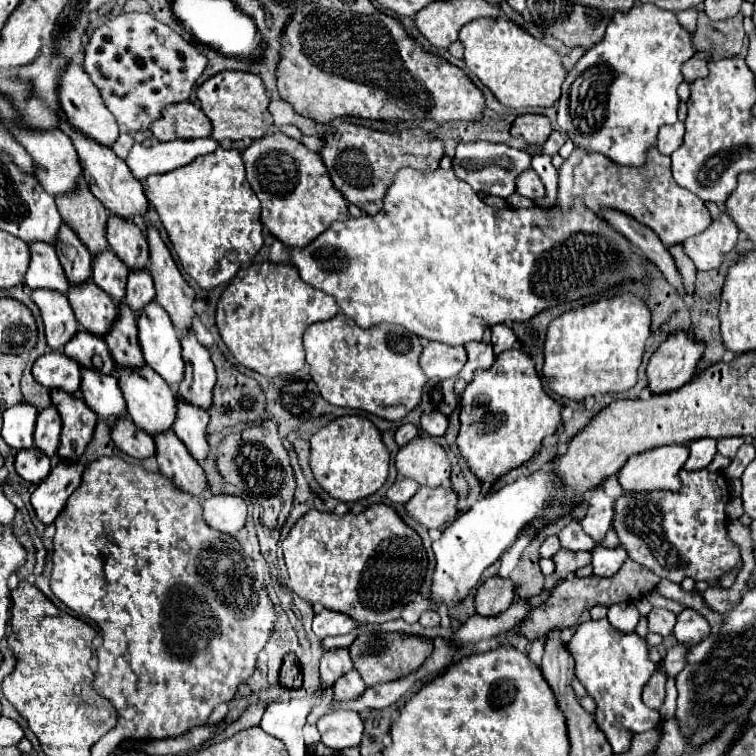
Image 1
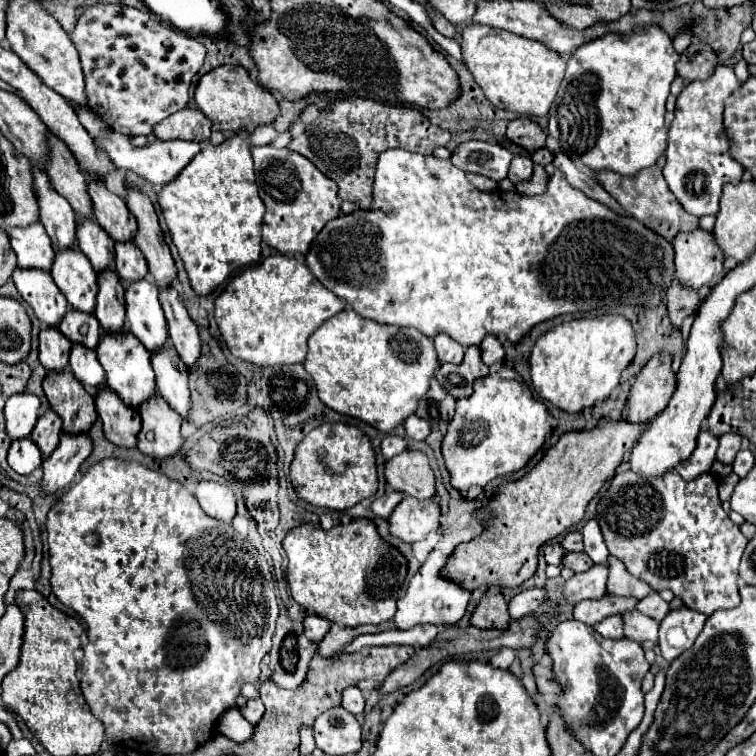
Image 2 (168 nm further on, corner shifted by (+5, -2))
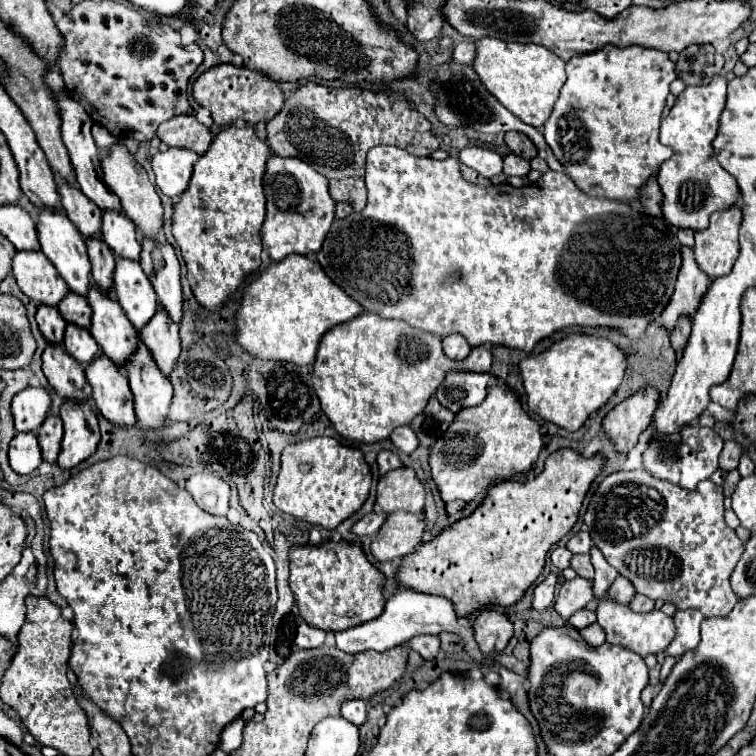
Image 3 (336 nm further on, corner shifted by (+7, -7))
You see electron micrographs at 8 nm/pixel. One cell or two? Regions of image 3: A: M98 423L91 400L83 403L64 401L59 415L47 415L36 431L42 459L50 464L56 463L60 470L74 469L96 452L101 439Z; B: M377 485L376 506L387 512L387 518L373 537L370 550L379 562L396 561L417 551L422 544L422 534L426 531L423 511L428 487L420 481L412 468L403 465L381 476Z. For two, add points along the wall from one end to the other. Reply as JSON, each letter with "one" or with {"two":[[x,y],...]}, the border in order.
{"A":{"two":[[59,414],[62,421],[62,436],[55,462]]},"B":{"two":[[422,513],[396,510],[387,515]]}}

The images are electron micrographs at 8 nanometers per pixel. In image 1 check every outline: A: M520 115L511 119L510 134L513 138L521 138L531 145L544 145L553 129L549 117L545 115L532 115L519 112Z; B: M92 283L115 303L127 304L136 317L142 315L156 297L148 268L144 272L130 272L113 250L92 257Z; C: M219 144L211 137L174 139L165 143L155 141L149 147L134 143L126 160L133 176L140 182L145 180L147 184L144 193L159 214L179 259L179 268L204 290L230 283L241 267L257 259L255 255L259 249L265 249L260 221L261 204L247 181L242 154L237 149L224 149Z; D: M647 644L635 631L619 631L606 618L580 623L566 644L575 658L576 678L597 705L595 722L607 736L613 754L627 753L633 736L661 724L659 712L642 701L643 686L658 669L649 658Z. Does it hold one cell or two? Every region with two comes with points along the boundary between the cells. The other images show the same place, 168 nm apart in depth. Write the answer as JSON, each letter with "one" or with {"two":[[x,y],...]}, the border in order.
{"A":"one","B":{"two":[[129,271],[126,287],[124,303]]},"C":{"two":[[219,147],[213,152],[197,156],[182,167],[149,174],[144,179]]},"D":"one"}

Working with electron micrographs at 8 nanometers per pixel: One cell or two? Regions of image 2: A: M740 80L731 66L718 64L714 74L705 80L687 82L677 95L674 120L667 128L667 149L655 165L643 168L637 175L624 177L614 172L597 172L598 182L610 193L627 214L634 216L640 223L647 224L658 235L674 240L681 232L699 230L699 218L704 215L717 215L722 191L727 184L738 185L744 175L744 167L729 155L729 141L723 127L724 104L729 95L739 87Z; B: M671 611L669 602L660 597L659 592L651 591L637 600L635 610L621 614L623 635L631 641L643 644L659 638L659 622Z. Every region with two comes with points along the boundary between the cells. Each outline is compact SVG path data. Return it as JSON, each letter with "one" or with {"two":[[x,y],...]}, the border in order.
{"A":{"two":[[665,154],[662,168],[665,183],[675,200],[690,214],[698,218]]},"B":{"two":[[635,610],[637,609],[659,621]]}}

